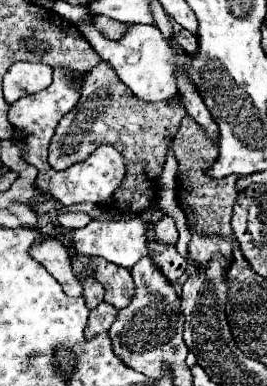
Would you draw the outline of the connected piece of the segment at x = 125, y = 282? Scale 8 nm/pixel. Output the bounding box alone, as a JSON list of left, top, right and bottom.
[73,256,133,310]

